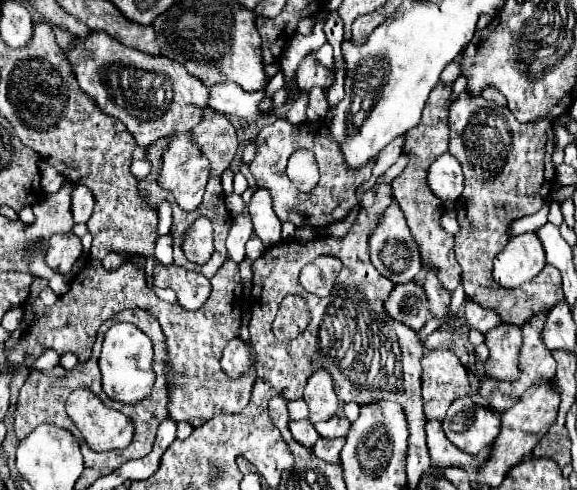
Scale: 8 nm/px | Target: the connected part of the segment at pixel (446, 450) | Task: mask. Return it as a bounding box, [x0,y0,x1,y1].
[425,421,477,469]

